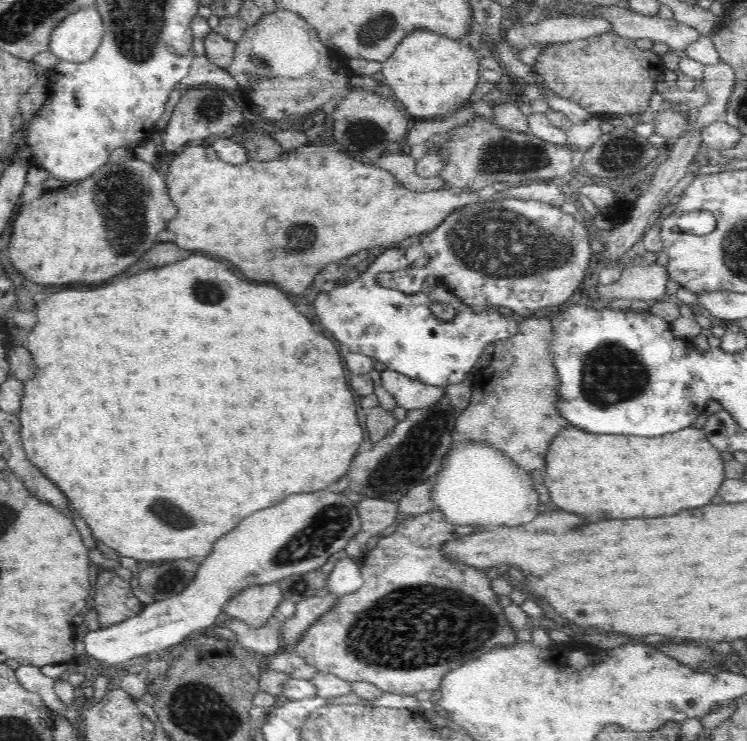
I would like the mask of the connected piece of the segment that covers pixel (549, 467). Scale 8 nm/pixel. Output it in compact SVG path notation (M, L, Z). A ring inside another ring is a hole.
M684 427L684 430L677 430L672 434L665 434L660 438L636 438L636 436L622 436L622 434L614 434L614 436L608 436L608 434L588 434L578 428L564 428L562 432L558 433L552 439L547 453L545 454L545 470L546 477L543 478L543 484L548 486L549 494L552 498L552 502L560 508L560 510L568 510L568 512L574 512L574 514L582 514L588 522L598 522L598 520L610 520L610 518L638 518L638 516L666 516L666 514L676 514L684 508L698 508L698 506L706 506L710 504L710 500L717 494L717 490L721 485L721 482L725 478L724 474L724 462L727 459L727 455L718 450L715 446L712 446L711 442L708 442L707 435L704 430L694 429L694 427Z

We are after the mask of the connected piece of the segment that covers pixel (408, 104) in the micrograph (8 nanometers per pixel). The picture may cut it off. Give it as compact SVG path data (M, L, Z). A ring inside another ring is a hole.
M416 29L412 34L408 34L408 38L404 37L392 56L382 63L381 72L387 86L410 117L418 120L445 118L465 104L479 83L479 58L479 54L472 50L470 45L463 44L458 39L446 38L428 29Z

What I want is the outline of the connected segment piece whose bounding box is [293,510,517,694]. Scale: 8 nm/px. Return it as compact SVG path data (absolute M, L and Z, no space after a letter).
M439 510L424 512L424 514L414 516L414 518L411 516L406 517L396 527L396 532L389 537L381 538L374 549L366 552L365 556L359 562L364 584L356 592L341 596L340 600L336 601L328 612L324 612L316 622L313 622L303 632L300 640L293 645L296 654L300 658L303 658L308 666L316 668L317 672L334 674L338 678L347 680L348 682L364 680L370 682L370 684L374 684L374 686L383 690L384 693L416 694L416 692L420 692L421 690L436 691L440 686L441 679L444 678L447 672L467 662L476 660L476 658L480 658L480 656L486 654L489 650L494 649L495 646L514 644L517 641L516 635L504 616L504 605L498 602L498 596L490 590L490 582L488 582L484 570L476 568L475 566L468 566L463 562L448 560L441 552L445 542L470 536L470 534L476 533L476 530L480 531L482 529L480 526L460 526L446 521Z

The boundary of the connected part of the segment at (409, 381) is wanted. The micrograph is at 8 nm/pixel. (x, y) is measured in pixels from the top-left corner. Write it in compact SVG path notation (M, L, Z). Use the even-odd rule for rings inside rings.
M390 369L381 372L381 379L384 389L407 411L436 405L446 397L445 386L429 385Z

